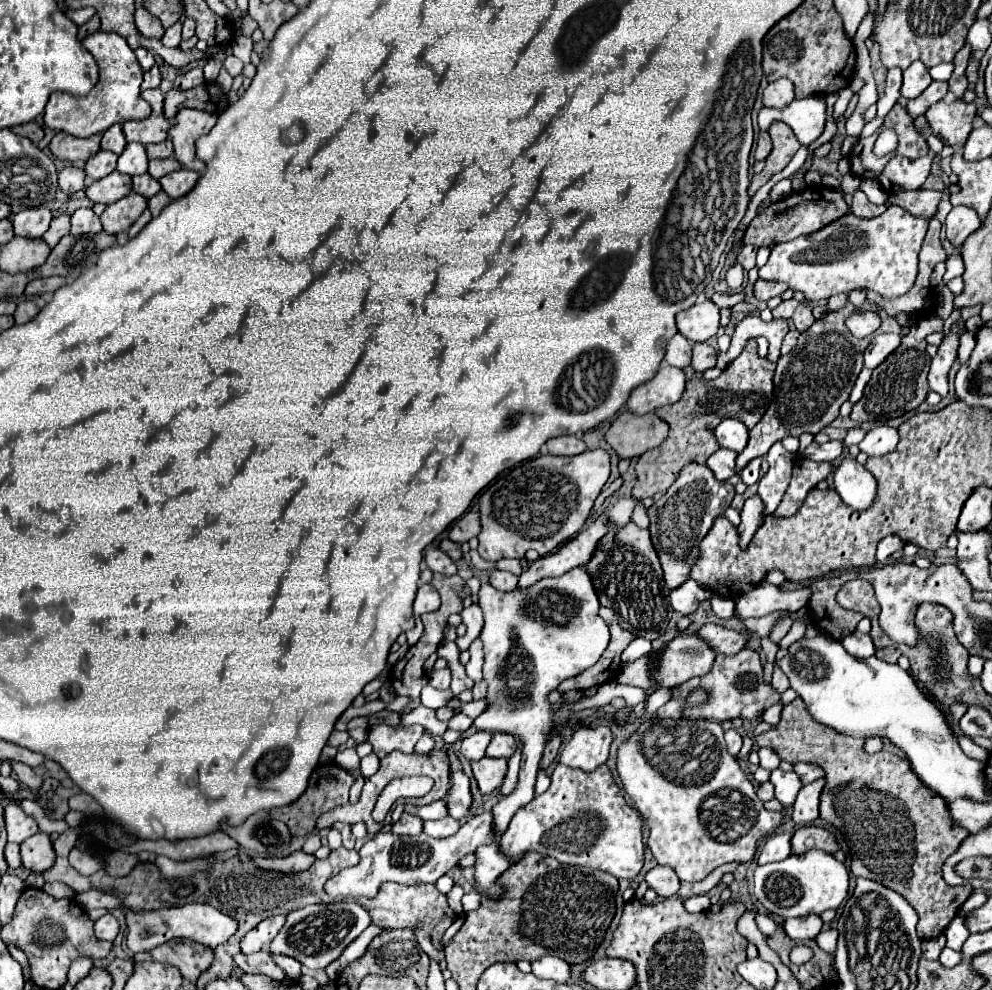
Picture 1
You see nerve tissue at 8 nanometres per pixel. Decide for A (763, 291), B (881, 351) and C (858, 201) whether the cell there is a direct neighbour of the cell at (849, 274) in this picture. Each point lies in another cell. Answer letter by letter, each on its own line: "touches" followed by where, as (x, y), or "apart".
A: touches (775, 281)
B: apart
C: touches (868, 218)

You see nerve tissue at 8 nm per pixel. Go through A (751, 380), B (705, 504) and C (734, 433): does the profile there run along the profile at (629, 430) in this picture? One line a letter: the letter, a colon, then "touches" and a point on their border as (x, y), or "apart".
A: touches (664, 438)
B: apart
C: apart

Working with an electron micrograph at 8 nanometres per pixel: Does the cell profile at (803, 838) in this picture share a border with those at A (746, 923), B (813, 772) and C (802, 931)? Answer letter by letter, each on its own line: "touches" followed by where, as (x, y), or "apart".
A: apart
B: apart
C: apart

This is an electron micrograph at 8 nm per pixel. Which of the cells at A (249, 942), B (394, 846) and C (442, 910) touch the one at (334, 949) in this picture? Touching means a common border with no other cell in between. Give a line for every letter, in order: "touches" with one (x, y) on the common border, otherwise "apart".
A: touches (277, 933)
B: touches (348, 898)
C: touches (367, 911)

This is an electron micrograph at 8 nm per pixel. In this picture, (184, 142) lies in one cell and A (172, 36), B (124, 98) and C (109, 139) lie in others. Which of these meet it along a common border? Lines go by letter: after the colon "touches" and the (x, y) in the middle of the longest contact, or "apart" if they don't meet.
A: apart
B: apart
C: apart

